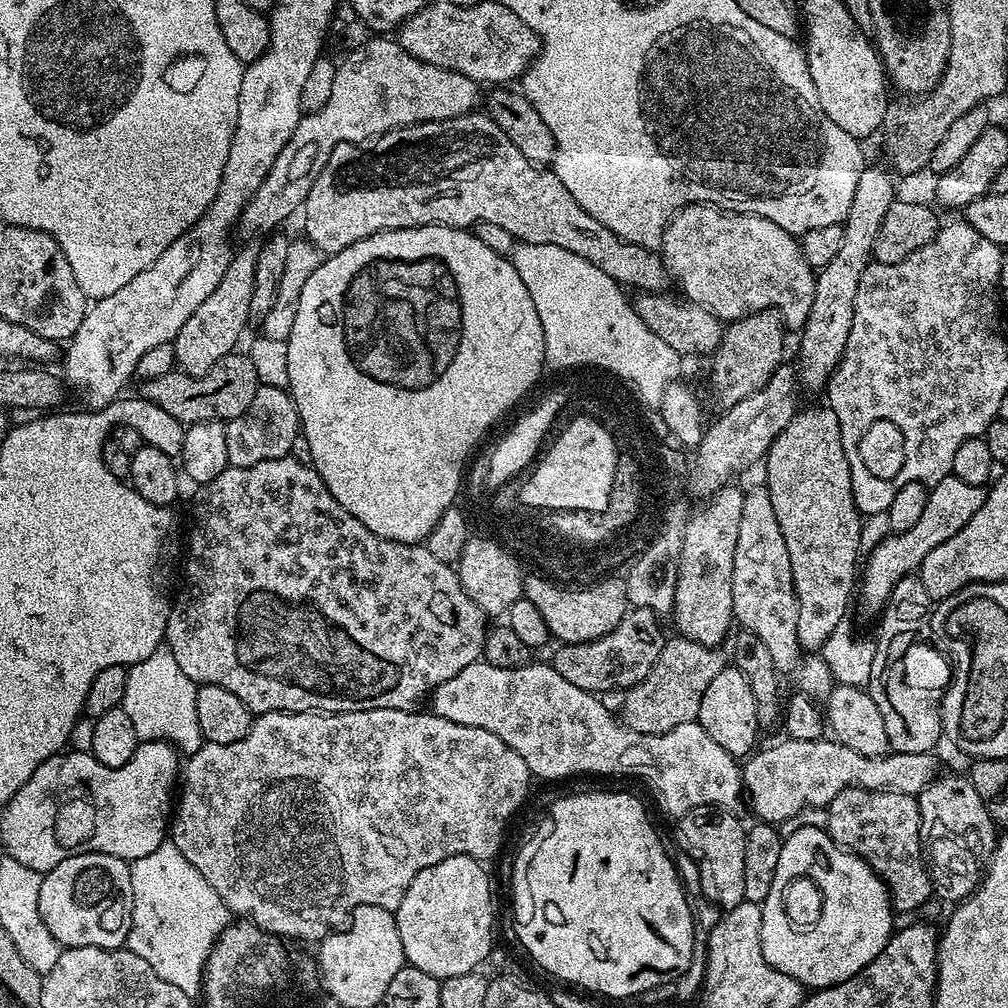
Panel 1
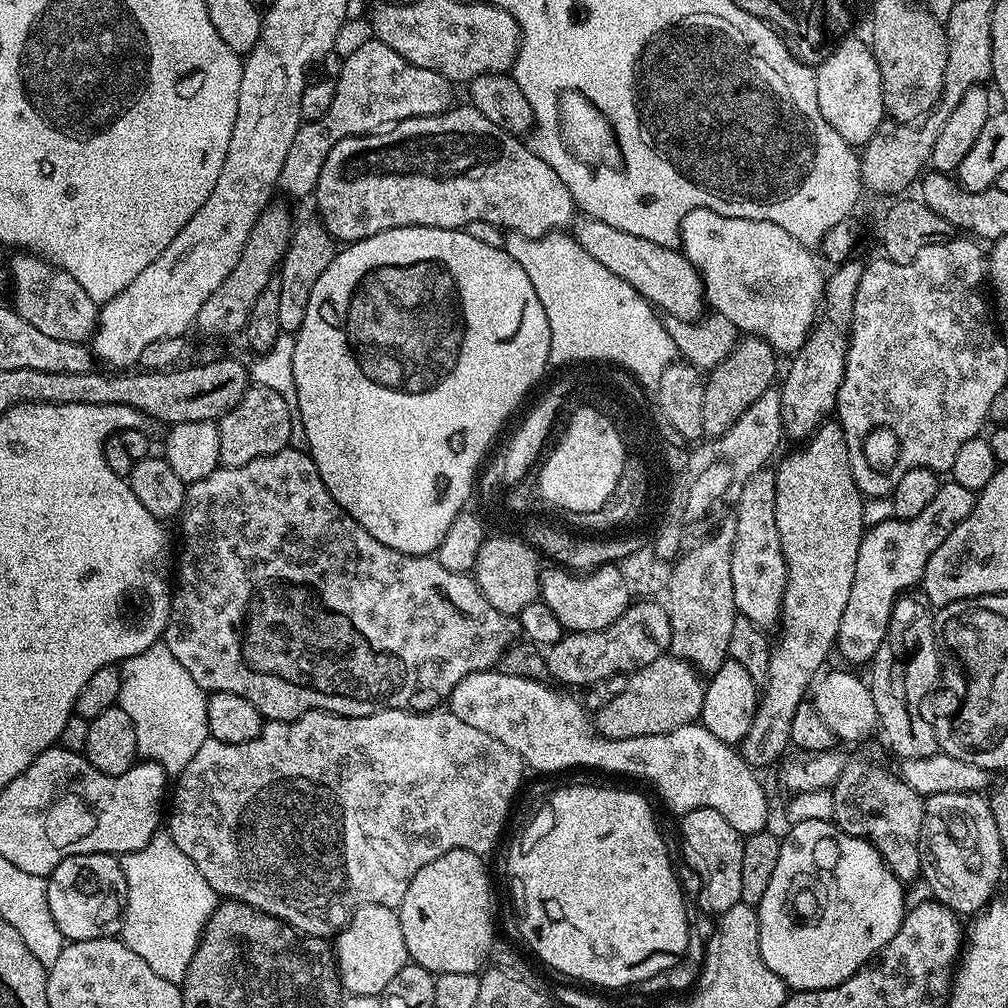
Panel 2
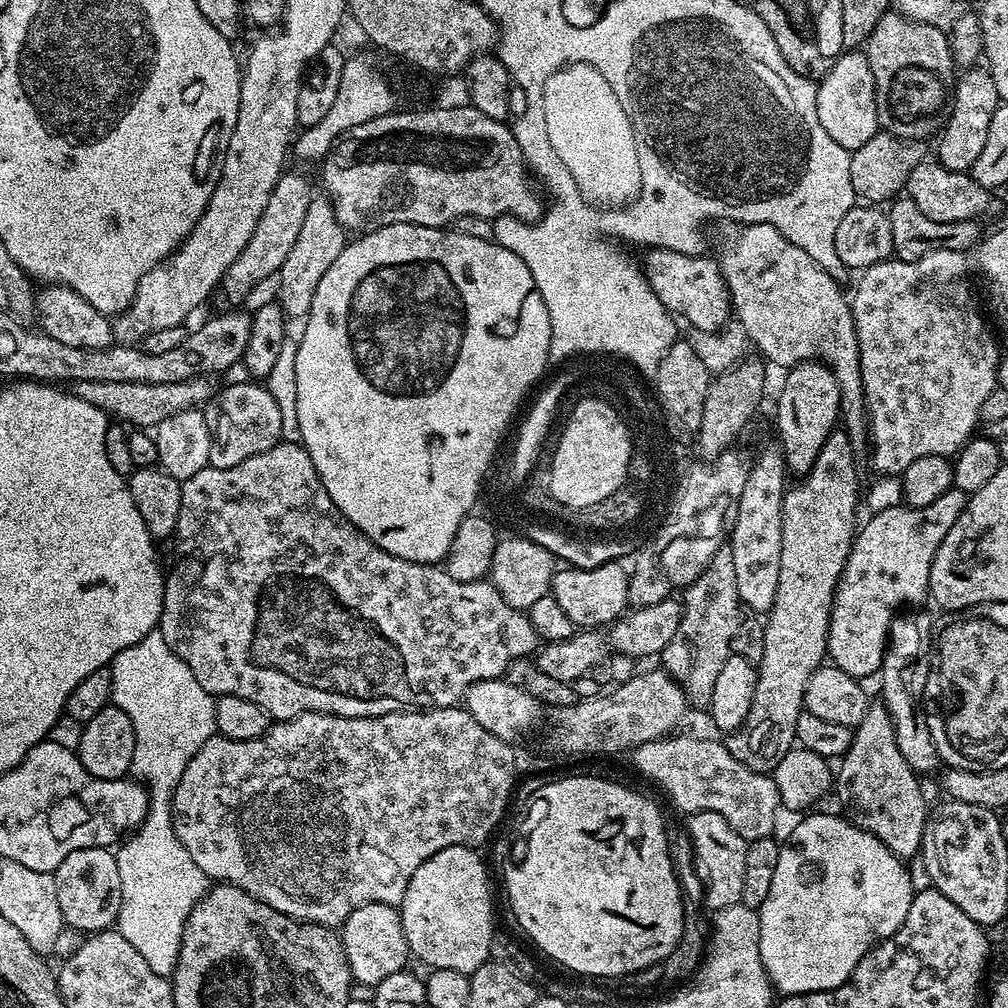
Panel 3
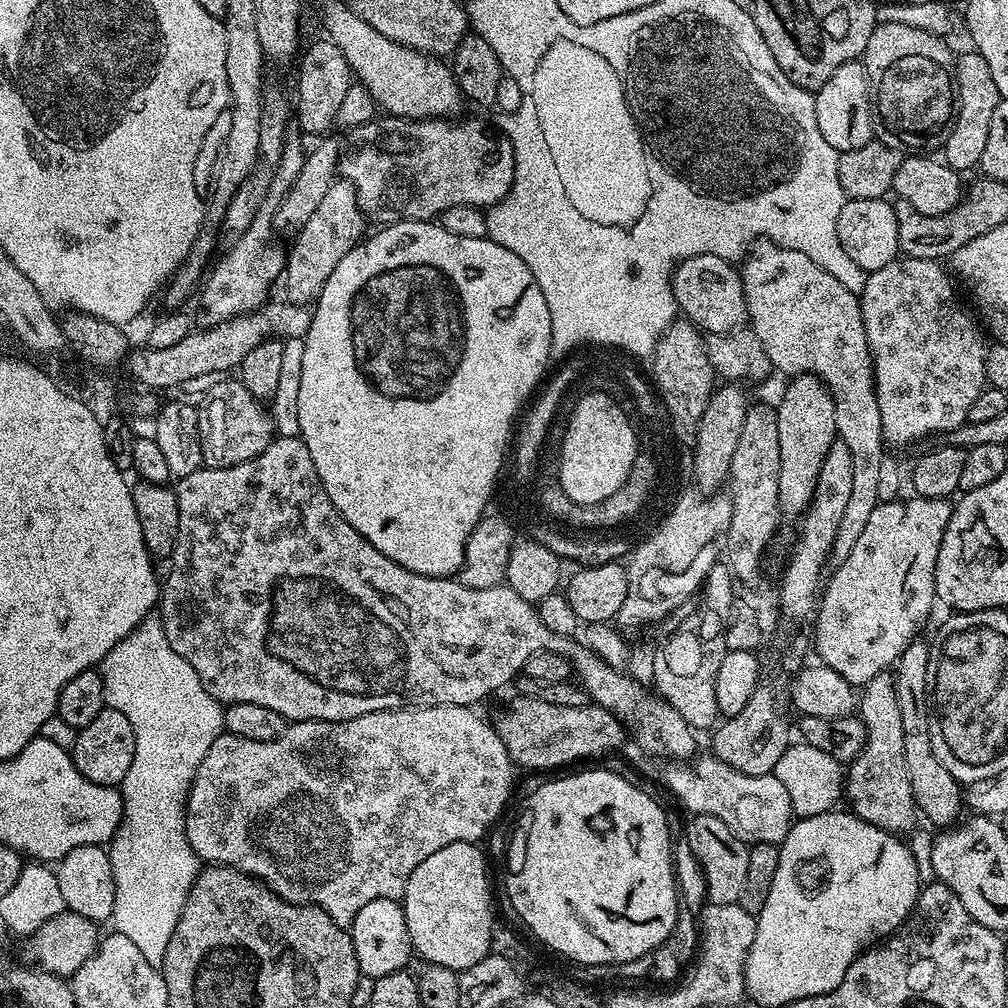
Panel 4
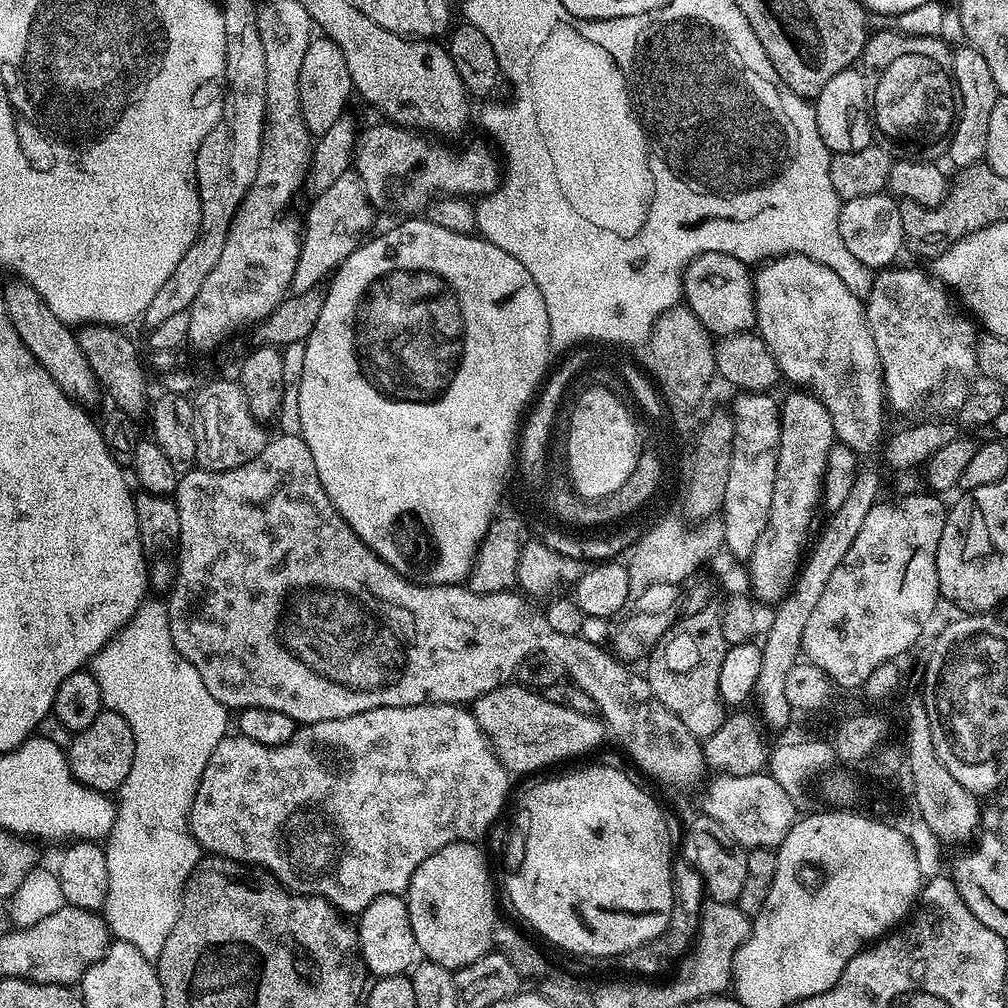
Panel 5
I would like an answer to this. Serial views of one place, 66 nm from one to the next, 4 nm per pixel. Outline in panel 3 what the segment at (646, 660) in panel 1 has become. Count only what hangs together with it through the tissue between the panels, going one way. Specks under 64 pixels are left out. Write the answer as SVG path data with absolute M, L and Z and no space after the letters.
M667 599L657 604L636 606L620 617L607 629L608 640L600 630L580 630L575 636L565 640L550 640L539 645L534 656L534 663L546 678L555 678L558 682L575 685L591 668L596 668L604 660L608 652L608 644L616 652L624 656L659 657L664 647L674 638L674 630L678 630L678 622L684 613L679 599Z

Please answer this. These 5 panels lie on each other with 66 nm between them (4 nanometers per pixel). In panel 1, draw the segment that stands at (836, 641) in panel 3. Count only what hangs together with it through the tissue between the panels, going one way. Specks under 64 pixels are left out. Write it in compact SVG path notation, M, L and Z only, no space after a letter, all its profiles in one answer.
M951 474L931 485L926 510L922 510L918 523L905 532L892 532L872 552L867 553L862 564L862 575L858 580L858 604L860 600L861 606L873 614L883 612L885 604L892 598L894 586L898 586L902 578L913 575L926 554L934 550L934 546L942 546L946 538L954 538L954 534L958 534L958 530L962 530L962 526L966 526L966 522L970 522L974 514L978 514L984 493L983 487L970 486L970 482L962 482L962 478Z

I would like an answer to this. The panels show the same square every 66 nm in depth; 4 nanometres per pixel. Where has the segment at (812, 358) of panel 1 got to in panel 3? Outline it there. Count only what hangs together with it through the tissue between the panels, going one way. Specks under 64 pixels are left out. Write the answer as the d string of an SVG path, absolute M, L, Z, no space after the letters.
M806 360L787 369L780 397L776 400L776 432L780 435L778 447L789 473L808 472L818 458L818 450L826 438L837 431L840 415L840 387L827 364L819 360Z

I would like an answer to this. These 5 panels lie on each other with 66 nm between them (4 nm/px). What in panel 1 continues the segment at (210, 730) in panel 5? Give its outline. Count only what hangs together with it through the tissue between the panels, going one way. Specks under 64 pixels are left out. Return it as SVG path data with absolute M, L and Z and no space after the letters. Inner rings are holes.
M167 646L156 648L150 658L142 658L137 664L131 665L122 706L126 714L130 714L130 722L134 722L137 741L167 740L181 753L197 752L205 743L198 726L197 687L193 680L186 678L182 666L178 666L178 661ZM165 842L154 850L154 854L146 854L146 858L138 858L130 864L130 886L134 894L134 910L132 911L132 922L128 926L127 947L134 954L146 958L154 974L158 978L166 978L173 986L178 986L186 995L193 998L199 997L204 982L204 963L207 962L212 947L216 945L224 929L230 923L228 907L218 898L214 886L186 862L182 850L178 850L171 842Z

